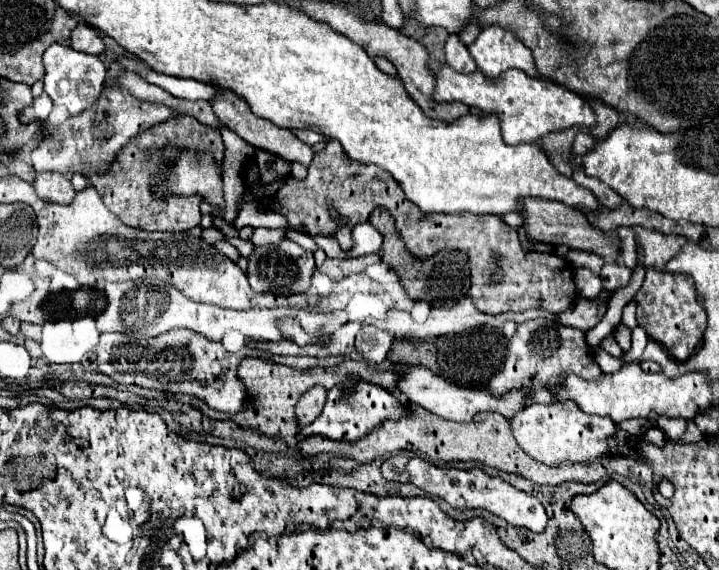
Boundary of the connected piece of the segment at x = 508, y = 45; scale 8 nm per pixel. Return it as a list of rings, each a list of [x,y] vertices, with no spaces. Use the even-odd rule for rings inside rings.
[[[501,26],[483,28],[477,40],[469,46],[469,52],[485,76],[495,78],[509,68],[519,68],[533,78],[539,76],[531,50],[519,42],[511,30]]]

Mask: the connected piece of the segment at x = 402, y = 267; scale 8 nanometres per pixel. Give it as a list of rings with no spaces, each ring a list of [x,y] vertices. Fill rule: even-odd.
[[[375,208],[371,212],[369,222],[385,236],[383,246],[381,246],[381,258],[383,262],[387,262],[401,278],[401,284],[405,286],[407,294],[413,300],[425,300],[431,306],[453,306],[461,296],[467,294],[469,290],[469,264],[467,264],[467,256],[459,250],[443,250],[437,252],[431,258],[415,258],[413,254],[409,254],[407,246],[401,240],[401,234],[393,222],[393,216],[385,210],[385,208]]]

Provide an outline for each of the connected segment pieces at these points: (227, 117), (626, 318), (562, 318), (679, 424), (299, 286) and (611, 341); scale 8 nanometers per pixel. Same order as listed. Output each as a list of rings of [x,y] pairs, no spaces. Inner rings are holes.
[[[217,90],[217,98],[211,102],[213,106],[213,112],[215,116],[219,118],[219,122],[223,126],[227,126],[231,132],[235,132],[239,138],[243,138],[247,144],[251,144],[253,148],[261,148],[265,152],[271,152],[287,162],[299,162],[303,166],[309,166],[315,152],[311,146],[303,144],[295,134],[293,130],[287,130],[287,128],[279,128],[275,124],[271,124],[271,120],[265,120],[265,118],[259,118],[251,112],[251,108],[247,108],[245,100],[239,100],[233,92],[223,92],[223,90]]]
[[[634,299],[623,308],[621,323],[625,324],[629,328],[635,328],[635,326],[638,326]]]
[[[581,296],[581,300],[577,300],[577,304],[573,308],[569,308],[567,312],[559,314],[559,322],[571,328],[579,328],[579,330],[589,330],[593,328],[599,318],[605,314],[605,306],[607,302],[595,302],[595,300],[587,300]]]
[[[651,414],[649,422],[653,426],[659,426],[669,440],[679,440],[685,432],[685,426],[687,426],[683,422],[683,418],[671,418],[671,416],[661,416],[661,414]]]
[[[281,240],[279,244],[265,244],[253,248],[247,266],[247,280],[255,292],[295,294],[295,292],[305,292],[311,286],[313,272],[315,272],[313,252],[297,246],[295,242]]]
[[[613,336],[603,338],[599,346],[601,346],[605,352],[609,352],[611,356],[615,356],[615,358],[621,358],[621,356],[623,356],[623,350],[621,350],[621,348],[615,344],[615,338],[613,338]]]

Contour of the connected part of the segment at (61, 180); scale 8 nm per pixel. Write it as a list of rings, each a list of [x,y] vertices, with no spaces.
[[[39,172],[35,178],[35,192],[43,200],[57,204],[71,204],[77,194],[71,186],[71,180],[59,172]]]

